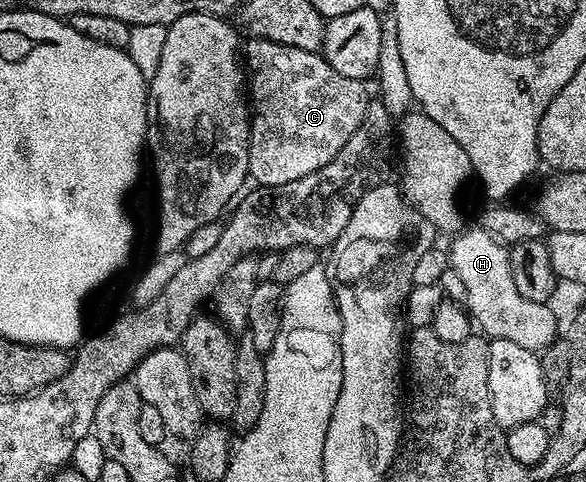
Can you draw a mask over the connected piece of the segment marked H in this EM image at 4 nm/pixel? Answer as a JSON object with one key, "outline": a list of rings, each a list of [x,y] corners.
{"outline":[[[478,225],[459,231],[450,241],[449,267],[461,277],[461,295],[467,298],[465,310],[474,326],[488,340],[513,341],[513,345],[521,345],[521,349],[536,353],[542,353],[550,343],[555,342],[560,331],[554,313],[547,303],[529,301],[529,297],[521,297],[521,293],[517,293],[513,285],[511,257],[504,244],[485,234]]]}

